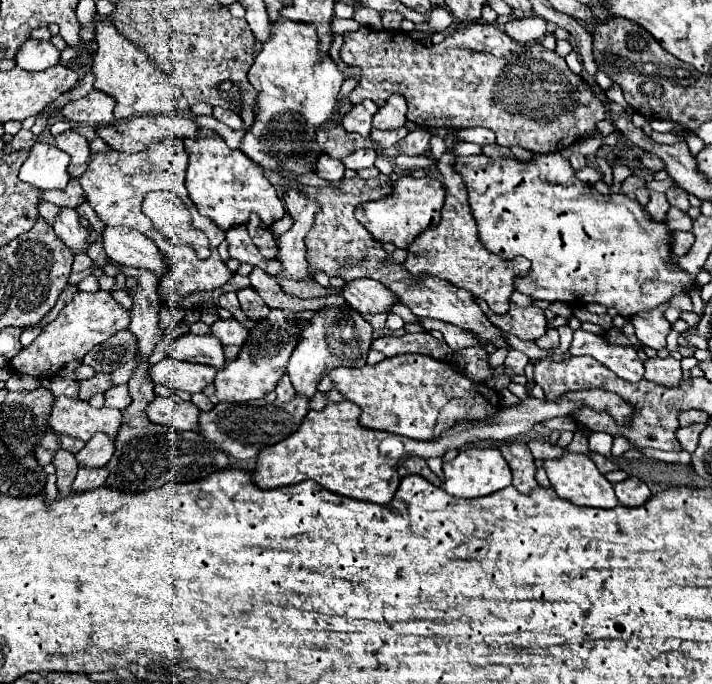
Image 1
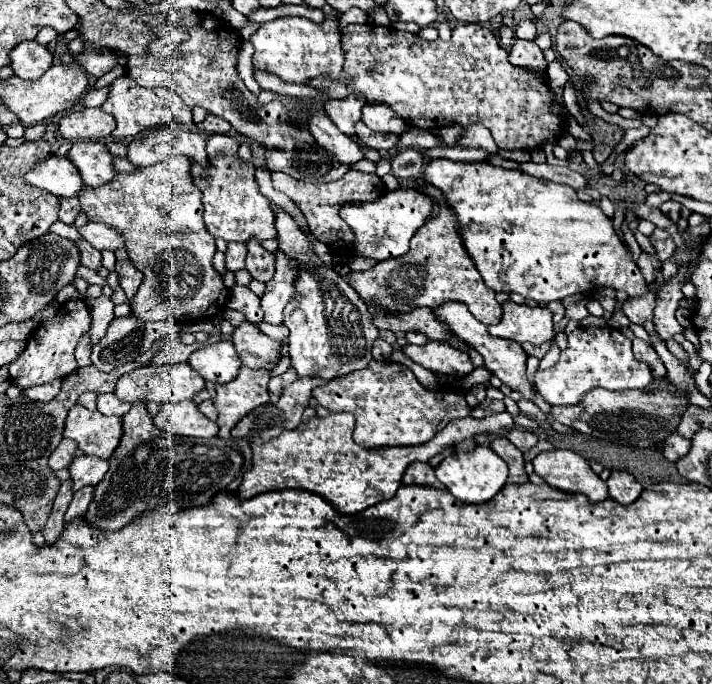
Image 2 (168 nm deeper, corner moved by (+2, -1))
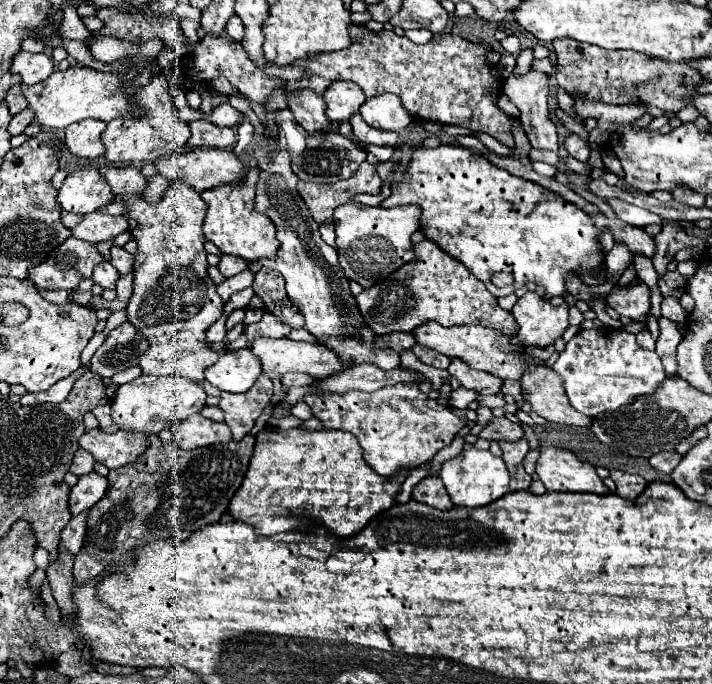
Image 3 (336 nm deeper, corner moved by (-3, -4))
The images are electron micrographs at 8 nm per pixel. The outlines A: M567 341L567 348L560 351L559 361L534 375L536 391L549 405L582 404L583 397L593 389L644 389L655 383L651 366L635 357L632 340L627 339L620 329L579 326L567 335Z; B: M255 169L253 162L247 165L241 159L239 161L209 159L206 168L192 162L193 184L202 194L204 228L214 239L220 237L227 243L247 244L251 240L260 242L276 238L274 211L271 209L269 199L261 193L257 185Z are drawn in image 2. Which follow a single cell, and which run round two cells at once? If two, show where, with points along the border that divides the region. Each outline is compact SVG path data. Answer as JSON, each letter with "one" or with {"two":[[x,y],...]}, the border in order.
{"A":"one","B":"one"}

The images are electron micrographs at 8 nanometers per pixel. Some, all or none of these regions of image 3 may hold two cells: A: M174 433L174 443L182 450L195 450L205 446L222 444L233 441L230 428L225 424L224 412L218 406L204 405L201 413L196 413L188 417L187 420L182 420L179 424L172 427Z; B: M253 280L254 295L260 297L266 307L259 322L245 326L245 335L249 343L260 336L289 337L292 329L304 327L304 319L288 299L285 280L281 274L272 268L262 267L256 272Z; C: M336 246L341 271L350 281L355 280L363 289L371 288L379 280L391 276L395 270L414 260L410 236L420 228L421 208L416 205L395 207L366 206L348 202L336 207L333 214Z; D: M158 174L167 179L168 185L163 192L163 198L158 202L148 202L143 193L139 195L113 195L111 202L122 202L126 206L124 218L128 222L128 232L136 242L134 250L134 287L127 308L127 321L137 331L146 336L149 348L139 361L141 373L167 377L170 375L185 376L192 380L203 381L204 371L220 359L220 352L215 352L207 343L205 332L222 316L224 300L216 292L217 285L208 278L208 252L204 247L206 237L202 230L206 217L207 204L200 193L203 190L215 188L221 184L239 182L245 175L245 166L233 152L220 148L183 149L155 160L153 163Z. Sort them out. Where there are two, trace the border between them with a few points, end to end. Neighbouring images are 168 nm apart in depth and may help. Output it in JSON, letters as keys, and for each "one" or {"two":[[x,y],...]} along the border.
{"A":{"two":[[200,414],[215,421],[224,422]]},"B":{"two":[[265,311],[267,310],[278,315],[293,328]]},"C":"one","D":{"two":[[168,181],[182,178],[199,193]]}}

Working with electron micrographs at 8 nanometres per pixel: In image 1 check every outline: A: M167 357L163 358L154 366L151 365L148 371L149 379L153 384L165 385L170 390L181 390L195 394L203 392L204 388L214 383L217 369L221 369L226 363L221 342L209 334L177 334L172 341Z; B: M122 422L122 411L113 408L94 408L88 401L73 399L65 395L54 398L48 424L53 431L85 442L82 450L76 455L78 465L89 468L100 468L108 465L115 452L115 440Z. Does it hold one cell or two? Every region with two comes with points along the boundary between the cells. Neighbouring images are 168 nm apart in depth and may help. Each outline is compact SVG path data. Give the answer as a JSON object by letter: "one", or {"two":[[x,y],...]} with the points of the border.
{"A":{"two":[[167,357],[205,363],[212,365],[216,369]]},"B":{"two":[[113,439],[106,433],[97,431],[85,442]]}}

